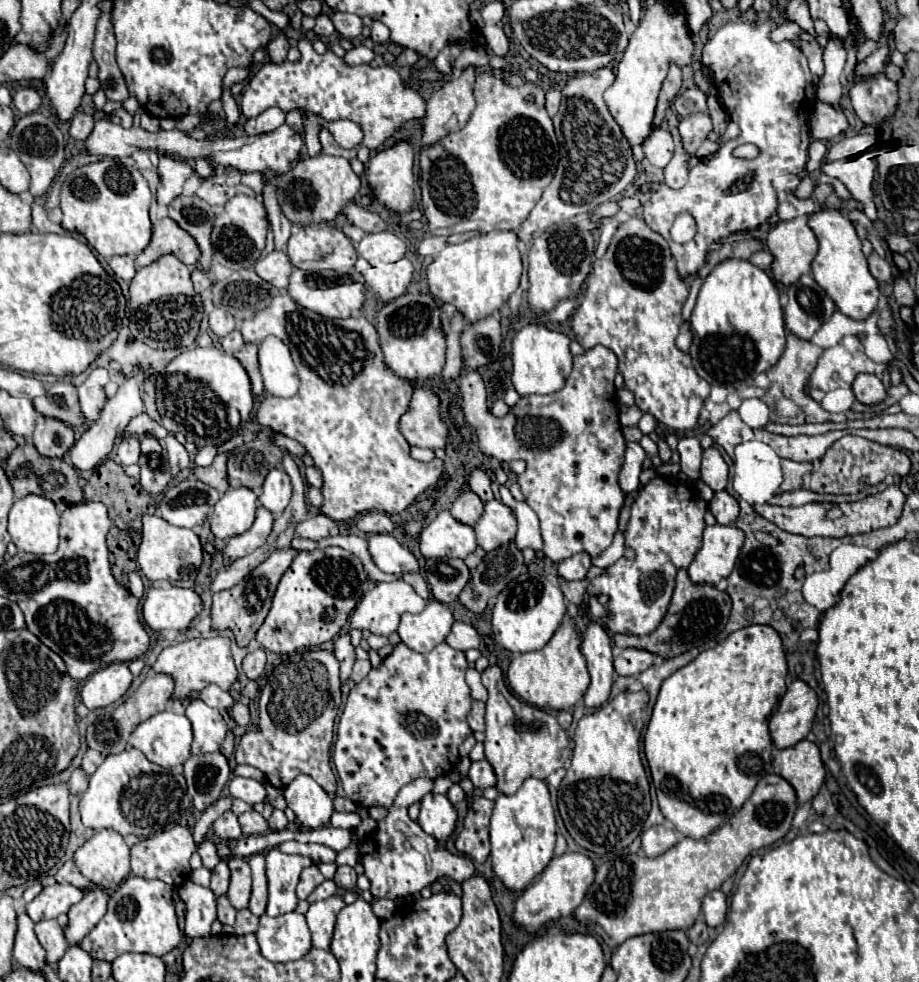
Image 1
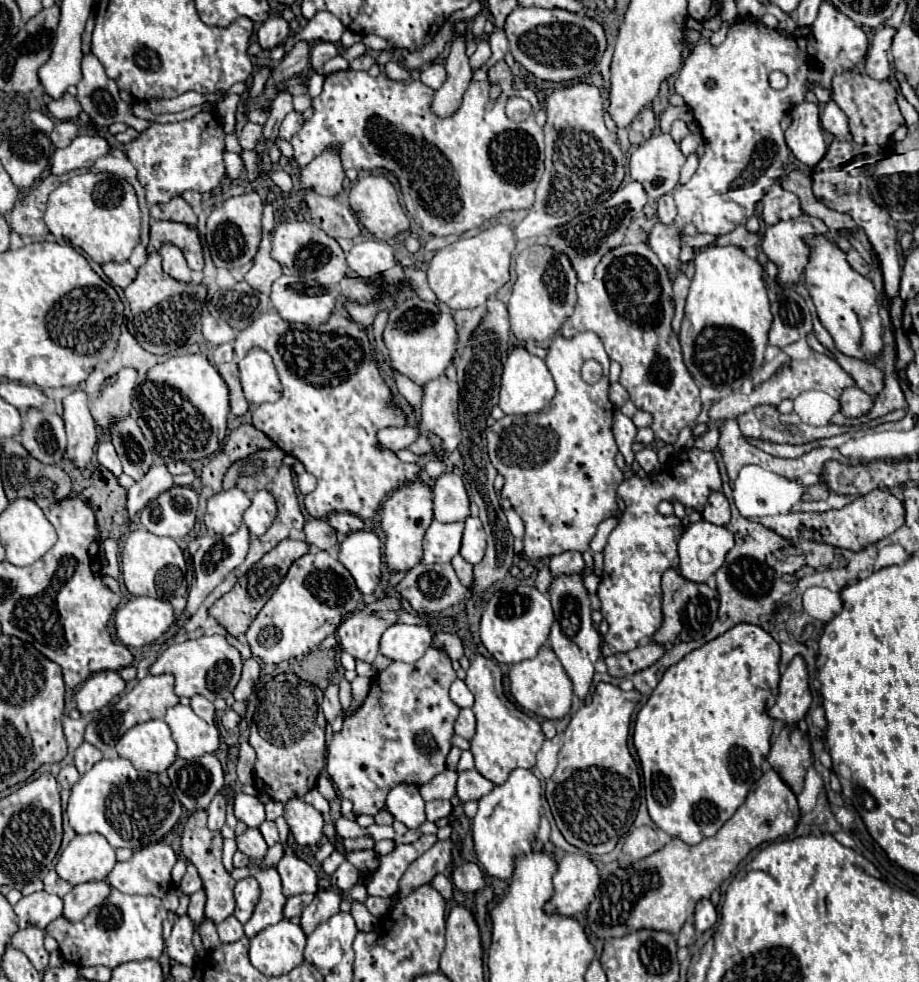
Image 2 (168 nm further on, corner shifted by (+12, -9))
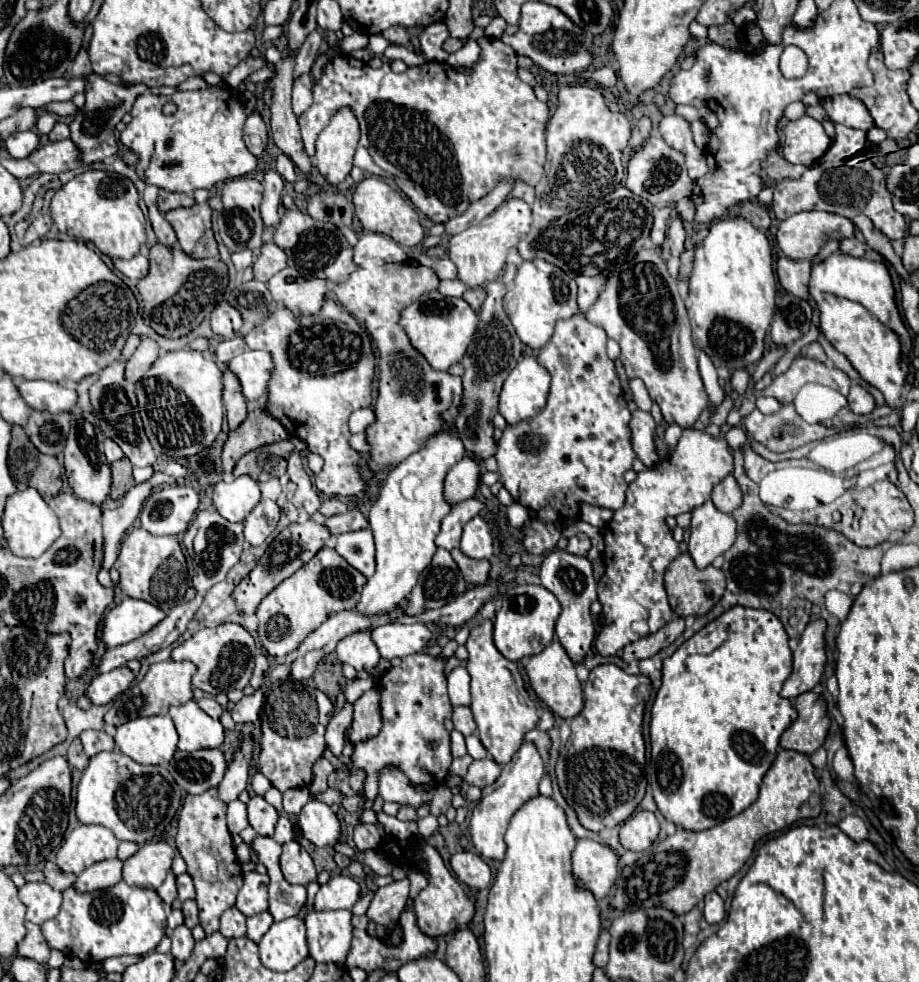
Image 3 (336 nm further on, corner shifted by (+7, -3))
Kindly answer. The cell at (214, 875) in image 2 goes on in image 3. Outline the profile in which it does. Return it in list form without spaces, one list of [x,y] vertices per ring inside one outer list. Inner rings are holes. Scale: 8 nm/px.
[[[212,788],[200,796],[186,796],[178,816],[176,846],[188,864],[188,872],[196,884],[196,902],[200,908],[200,924],[206,934],[218,930],[224,910],[232,908],[242,886],[242,868],[232,848],[232,836],[226,828],[226,804]]]

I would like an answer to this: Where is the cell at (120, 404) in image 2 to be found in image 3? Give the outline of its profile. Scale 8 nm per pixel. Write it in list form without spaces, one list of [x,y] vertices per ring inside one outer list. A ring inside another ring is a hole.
[[[144,338],[140,344],[142,346],[138,346],[138,352],[134,352],[134,356],[126,364],[126,380],[132,380],[132,382],[140,380],[158,358],[158,346],[154,340]]]

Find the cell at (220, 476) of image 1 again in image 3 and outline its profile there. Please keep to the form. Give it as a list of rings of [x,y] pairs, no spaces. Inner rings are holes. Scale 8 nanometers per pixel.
[[[256,408],[248,412],[248,418],[236,430],[230,430],[230,436],[222,448],[222,470],[232,472],[236,462],[244,454],[264,444],[280,442],[286,438],[288,432],[284,430],[284,426],[276,418],[272,418],[266,410]]]

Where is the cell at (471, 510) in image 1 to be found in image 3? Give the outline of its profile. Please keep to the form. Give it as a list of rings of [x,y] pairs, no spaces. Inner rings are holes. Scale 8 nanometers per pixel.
[[[462,458],[444,480],[444,500],[456,506],[464,500],[474,498],[480,480],[480,466],[472,458]]]

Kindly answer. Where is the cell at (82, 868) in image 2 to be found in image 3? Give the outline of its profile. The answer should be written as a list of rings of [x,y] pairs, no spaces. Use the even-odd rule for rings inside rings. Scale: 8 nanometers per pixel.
[[[80,824],[60,846],[56,854],[56,864],[64,872],[72,872],[78,876],[84,868],[96,862],[116,858],[116,848],[118,840],[108,828]]]

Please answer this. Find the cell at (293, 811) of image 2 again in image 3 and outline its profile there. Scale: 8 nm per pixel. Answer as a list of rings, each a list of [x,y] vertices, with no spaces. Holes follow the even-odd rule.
[[[310,800],[304,804],[298,826],[306,840],[316,846],[332,846],[340,838],[340,822],[332,808],[320,800]]]

